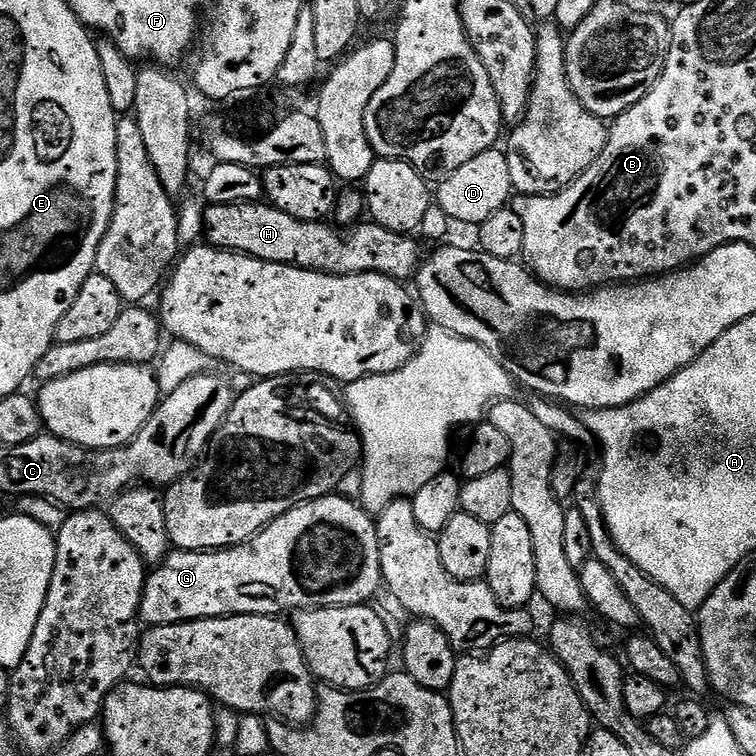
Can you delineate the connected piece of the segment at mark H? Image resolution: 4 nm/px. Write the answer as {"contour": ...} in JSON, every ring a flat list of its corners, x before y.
{"contour":[[267,202,208,204,205,209,205,241,224,252,241,252,266,262,326,272,329,276,373,272,401,282,411,281,422,263,420,248,411,235,391,232,371,222,357,223,351,230,331,228,328,222,294,218]]}

